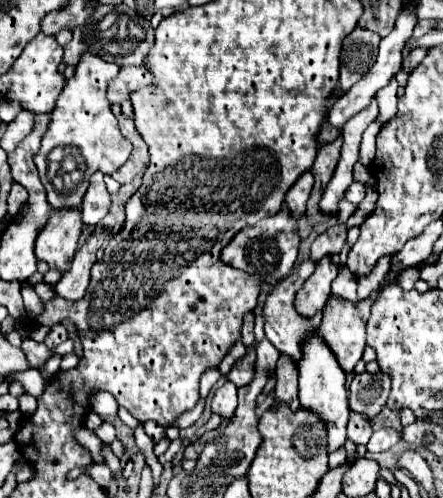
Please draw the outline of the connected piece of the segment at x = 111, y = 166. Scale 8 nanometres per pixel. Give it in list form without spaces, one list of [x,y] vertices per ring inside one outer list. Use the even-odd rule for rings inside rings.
[[[85,53],[77,65],[75,75],[67,81],[63,93],[59,95],[55,109],[53,109],[53,119],[49,125],[49,131],[45,133],[43,141],[41,141],[41,149],[37,151],[37,155],[33,157],[37,169],[39,169],[39,177],[41,183],[47,189],[47,201],[53,209],[71,209],[71,207],[79,207],[83,201],[83,195],[87,191],[87,183],[89,177],[97,171],[111,175],[113,171],[117,171],[121,165],[125,165],[125,161],[131,155],[131,143],[121,135],[119,127],[117,127],[117,119],[111,113],[111,103],[107,99],[107,81],[117,77],[119,73],[119,65],[115,63],[105,63],[101,57],[97,55],[89,55]],[[55,147],[77,147],[81,151],[81,155],[85,157],[87,163],[87,171],[85,171],[85,179],[83,183],[79,183],[79,187],[69,195],[63,197],[61,193],[57,193],[51,185],[51,181],[47,179],[47,155],[51,149]]]

